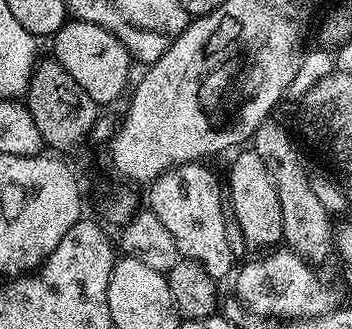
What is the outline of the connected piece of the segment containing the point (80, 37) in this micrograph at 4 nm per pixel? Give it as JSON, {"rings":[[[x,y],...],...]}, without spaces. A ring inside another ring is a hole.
{"rings":[[[69,19],[54,34],[50,44],[56,52],[53,53],[54,60],[66,67],[70,79],[74,79],[74,83],[78,83],[78,87],[82,87],[82,91],[86,91],[86,95],[90,95],[90,99],[94,99],[97,106],[104,107],[111,101],[118,100],[120,96],[125,96],[129,88],[128,72],[131,71],[132,65],[134,66],[134,58],[119,39],[105,27],[92,22]]]}

